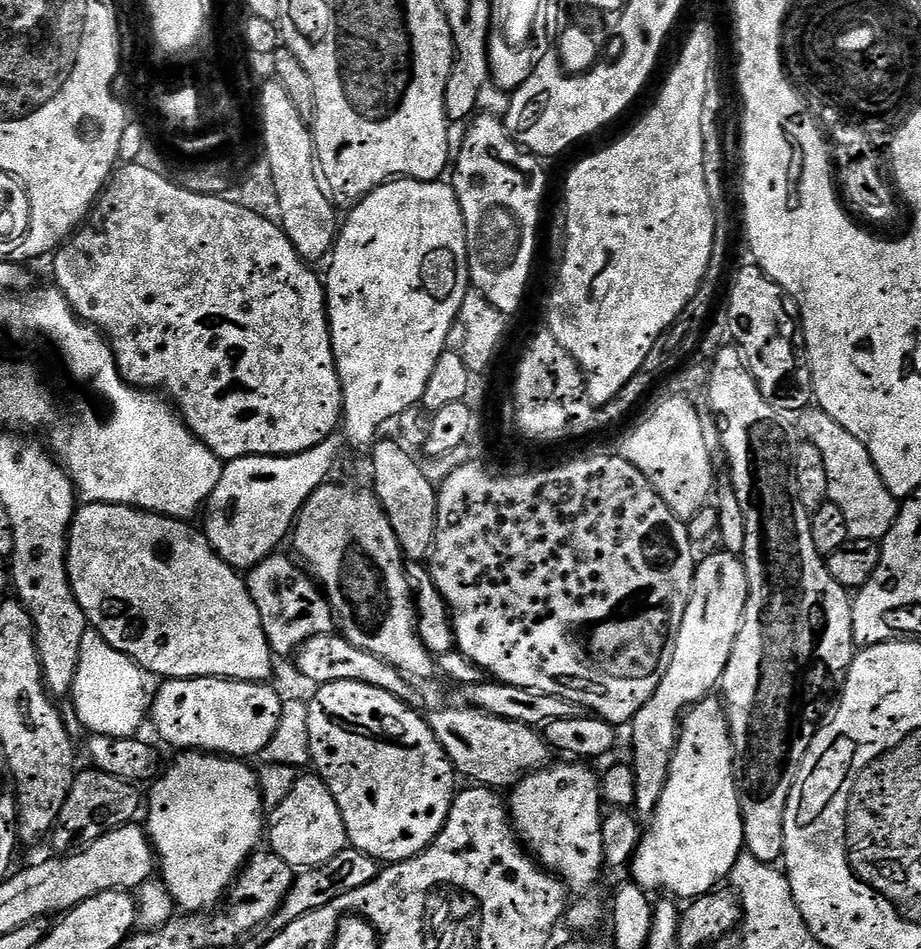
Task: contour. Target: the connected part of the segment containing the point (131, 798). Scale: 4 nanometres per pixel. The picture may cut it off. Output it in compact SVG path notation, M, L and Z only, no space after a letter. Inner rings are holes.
M93 768L81 769L74 780L74 786L67 796L66 805L50 834L56 852L68 854L98 840L110 830L120 828L131 823L140 808L142 808L142 794L140 796L135 783L106 774Z

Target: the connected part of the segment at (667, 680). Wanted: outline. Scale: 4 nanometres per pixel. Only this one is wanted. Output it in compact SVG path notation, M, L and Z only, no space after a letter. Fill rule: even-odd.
M720 550L710 557L703 557L697 563L686 614L682 618L678 642L674 646L674 658L670 658L670 666L650 702L646 702L646 706L642 706L642 710L638 710L638 714L630 722L630 763L636 773L634 808L641 817L651 817L662 798L676 740L680 737L682 717L692 705L709 699L724 677L734 642L744 621L747 601L748 575L743 559L737 553Z

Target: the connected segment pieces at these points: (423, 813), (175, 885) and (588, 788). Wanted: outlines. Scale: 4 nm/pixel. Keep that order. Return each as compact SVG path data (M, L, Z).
M330 682L319 685L315 689L316 697L308 700L310 710L310 754L312 755L310 764L315 775L323 780L324 784L334 794L334 802L338 802L338 810L342 810L342 818L346 826L349 845L363 853L370 854L376 861L382 864L406 861L418 855L422 850L432 844L434 837L441 832L450 810L452 809L452 799L458 791L458 773L456 767L450 762L446 750L438 742L438 738L432 732L431 723L419 716L415 707L404 704L394 694L386 694L386 690L378 690L374 686L366 686L362 682Z
M195 750L177 756L180 757L169 768L167 765L159 773L158 779L151 785L152 793L146 796L146 831L159 857L158 864L162 872L164 868L164 885L170 890L177 909L188 914L204 914L225 899L240 875L240 869L248 863L248 857L257 851L259 844L256 843L259 840L261 843L266 832L266 812L257 773L251 772L243 759Z
M564 762L568 764L549 763L543 768L527 773L516 781L511 789L510 815L525 849L538 861L541 868L549 871L561 880L570 880L570 885L578 886L578 894L591 891L600 880L600 871L605 871L604 842L602 826L605 813L602 809L601 777L591 772L584 762Z

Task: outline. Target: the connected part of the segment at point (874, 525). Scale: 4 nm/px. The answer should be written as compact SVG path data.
M808 410L803 413L802 419L804 419L803 439L809 444L818 446L818 454L822 454L822 462L826 462L828 500L836 504L838 510L842 510L842 515L846 518L846 530L849 537L854 540L883 541L884 535L896 521L898 501L895 496L890 494L890 490L886 490L884 480L878 474L866 446L862 446L862 442L858 442L858 438L854 438L854 434L850 434L850 430L842 430L842 426L838 426L838 422L834 422L834 418L830 418L830 414L819 410Z

